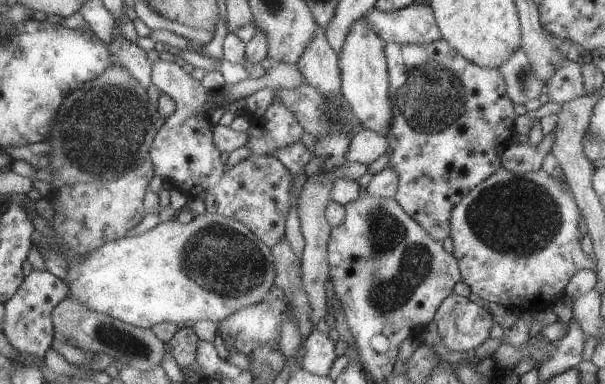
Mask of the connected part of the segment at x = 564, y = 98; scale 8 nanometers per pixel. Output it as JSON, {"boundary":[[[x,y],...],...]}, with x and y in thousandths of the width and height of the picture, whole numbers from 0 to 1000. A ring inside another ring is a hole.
{"boundary":[[[936,156],[906,206],[901,237],[909,247],[909,263],[917,268],[936,268],[969,247],[965,206],[960,190],[960,169],[949,159]]]}

